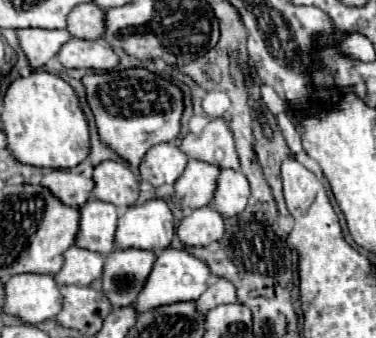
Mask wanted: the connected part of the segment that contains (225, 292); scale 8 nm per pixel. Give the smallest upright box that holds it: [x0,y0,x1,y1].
[197,278,237,312]

